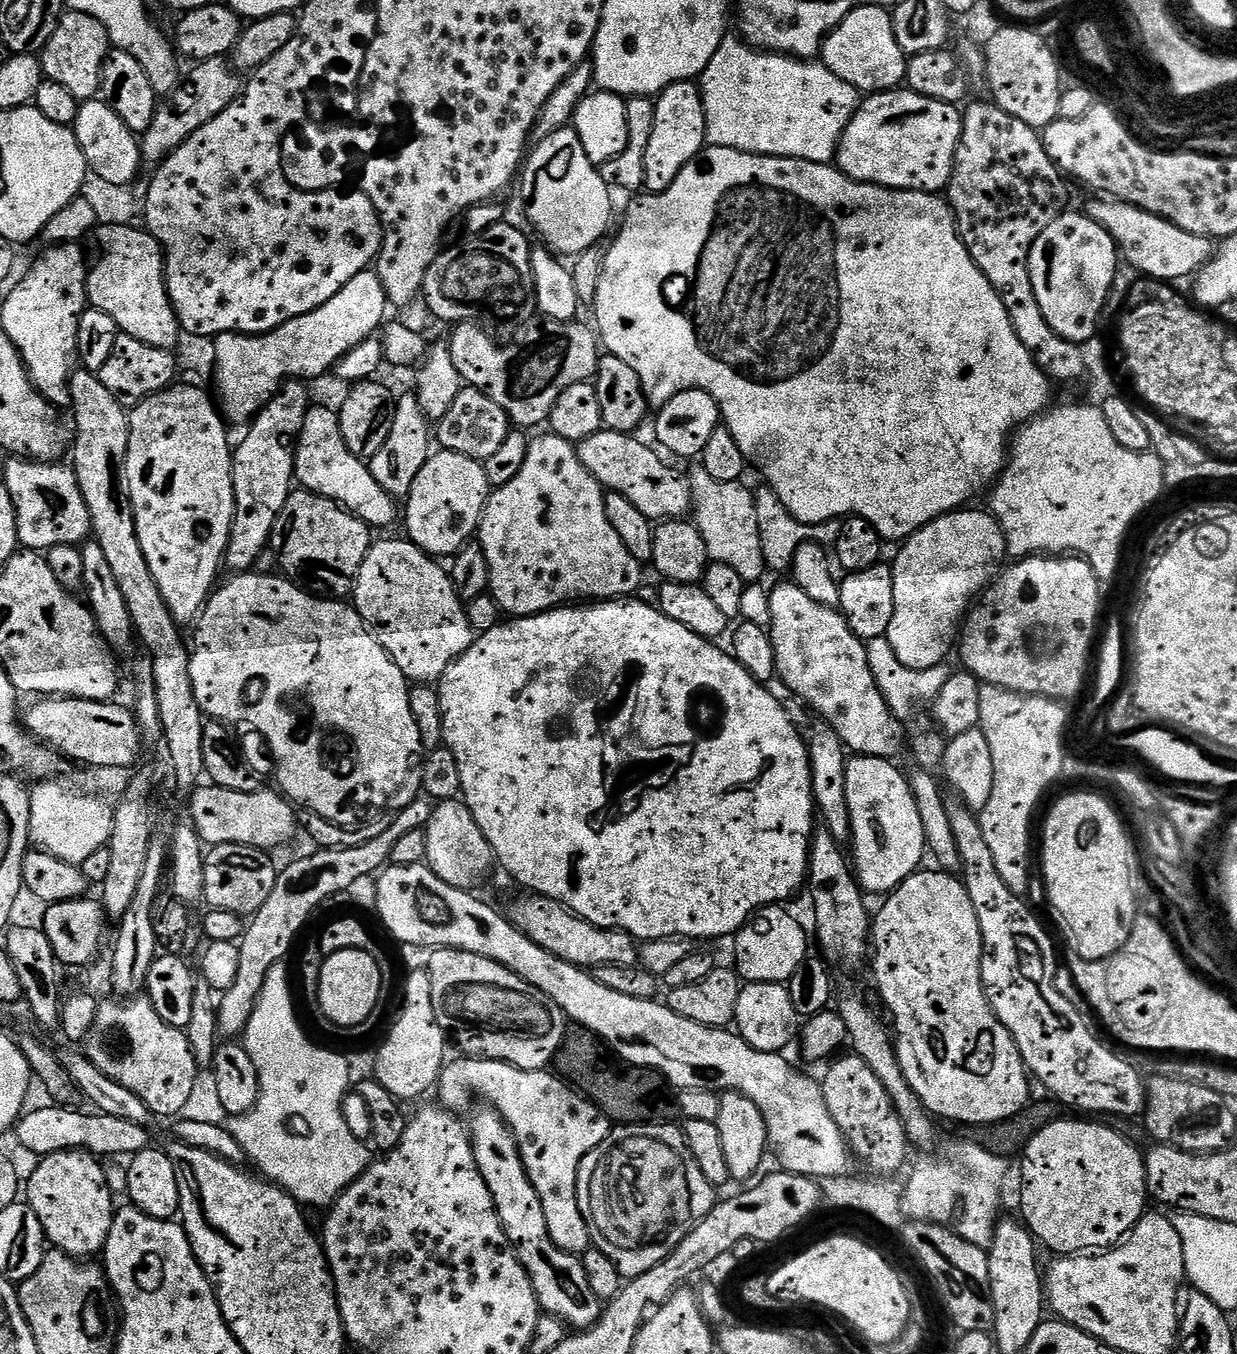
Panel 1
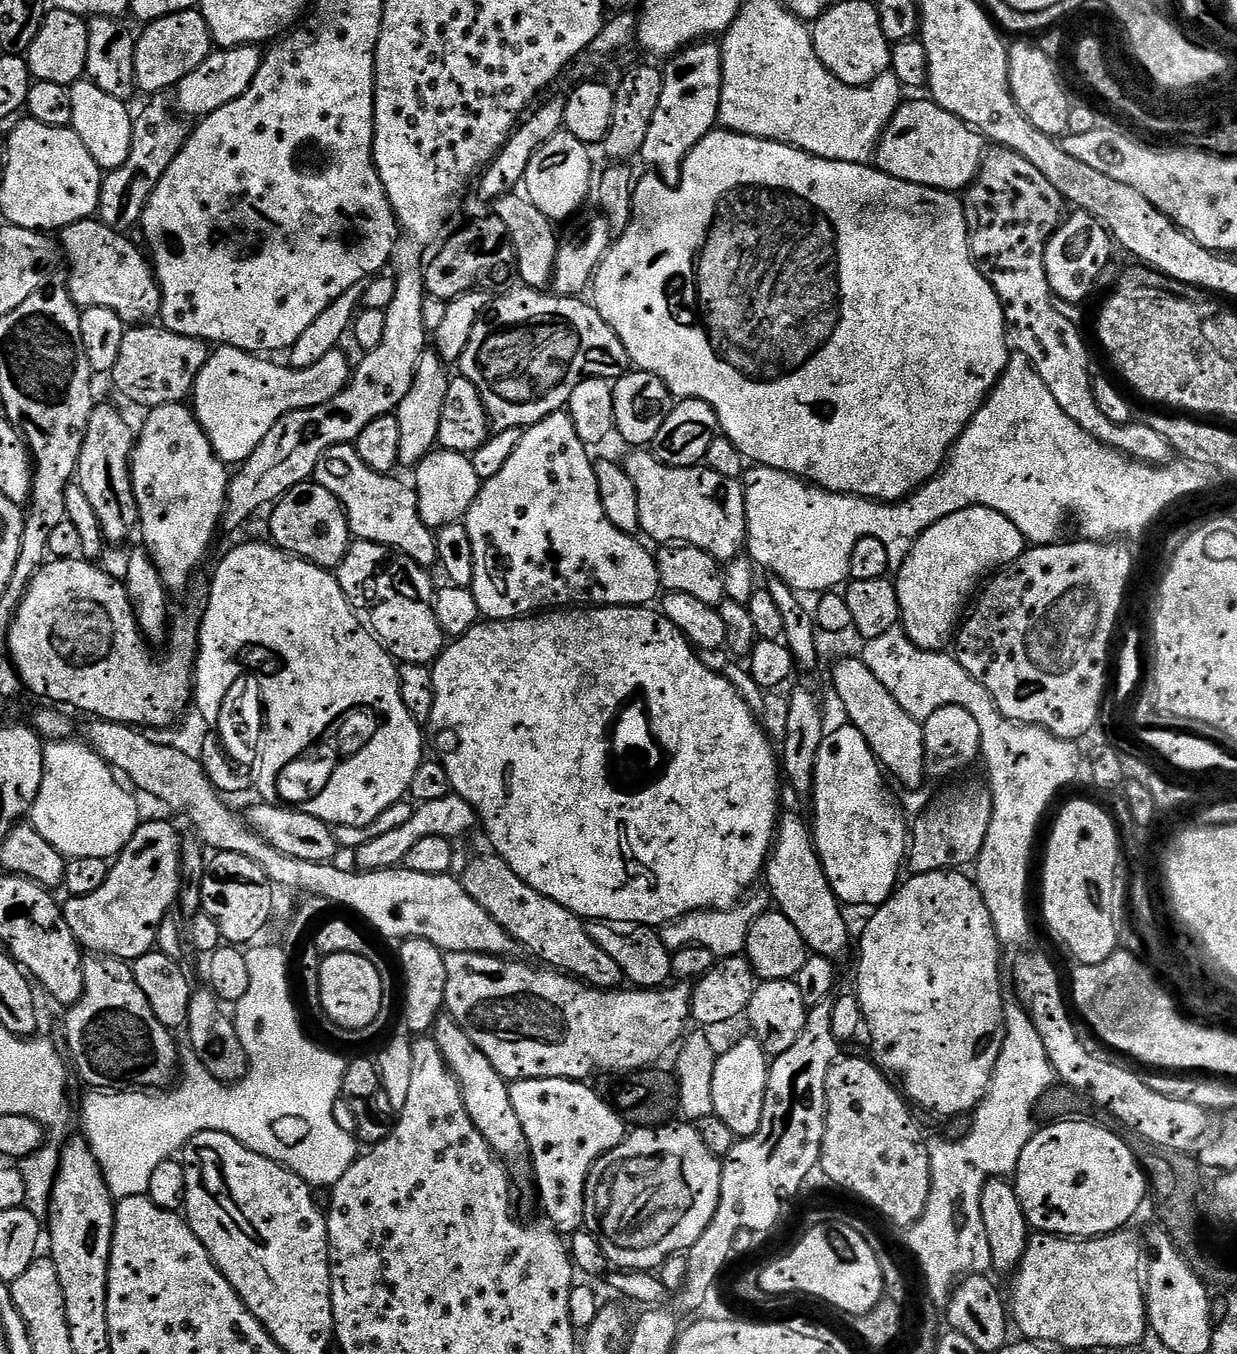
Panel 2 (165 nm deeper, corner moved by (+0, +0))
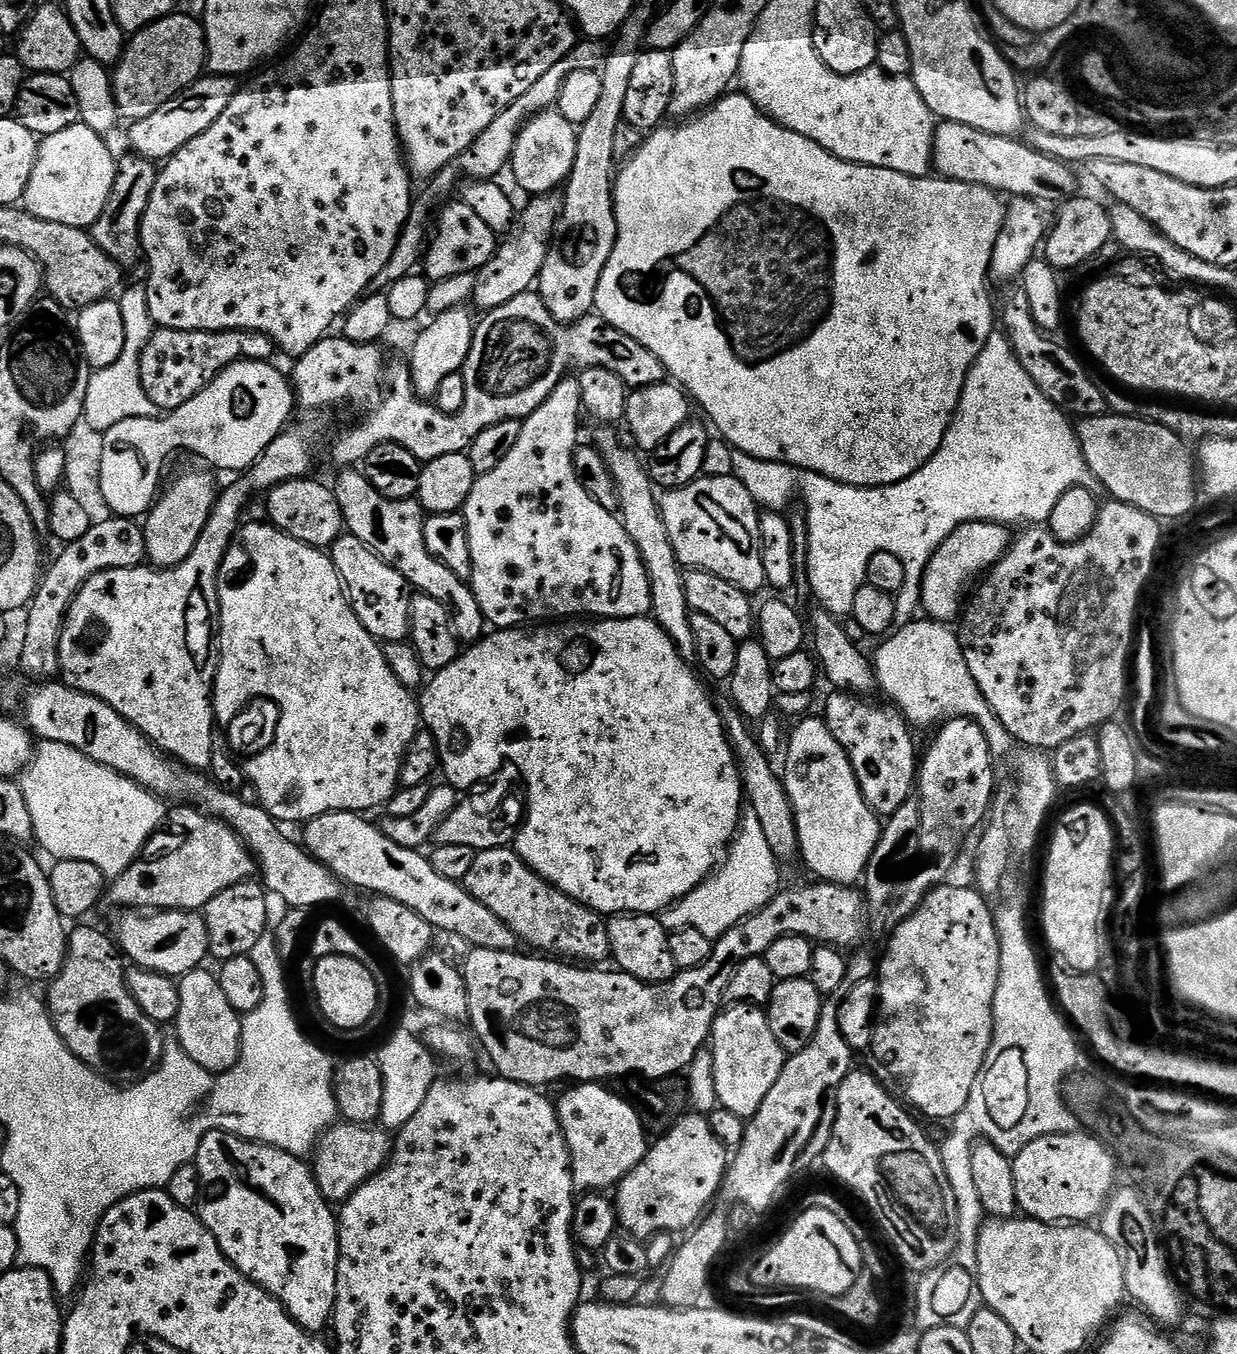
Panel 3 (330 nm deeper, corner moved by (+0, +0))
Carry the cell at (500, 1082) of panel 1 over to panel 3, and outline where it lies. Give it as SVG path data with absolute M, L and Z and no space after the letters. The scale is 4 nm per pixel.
M580 1082L555 1101L558 1122L570 1150L572 1181L577 1190L615 1189L620 1179L642 1162L650 1147L645 1126L632 1105L623 1095L615 1096L604 1088L607 1087L600 1082Z

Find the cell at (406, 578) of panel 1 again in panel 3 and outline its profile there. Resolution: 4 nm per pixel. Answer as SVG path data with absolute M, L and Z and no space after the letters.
M342 534L333 542L330 555L334 566L344 582L348 603L352 605L358 622L377 642L389 644L399 640L407 641L408 611L410 610L410 585L394 566L390 566L380 556L376 556L358 537Z

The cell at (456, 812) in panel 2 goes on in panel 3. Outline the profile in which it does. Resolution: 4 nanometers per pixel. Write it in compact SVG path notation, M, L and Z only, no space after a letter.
M500 782L494 783L490 788L490 797L486 804L486 792L482 786L471 789L465 798L457 799L454 810L441 822L436 831L434 840L442 846L470 846L476 853L491 848L506 848L515 841L517 832L526 815L526 800L521 789L514 785L504 786Z

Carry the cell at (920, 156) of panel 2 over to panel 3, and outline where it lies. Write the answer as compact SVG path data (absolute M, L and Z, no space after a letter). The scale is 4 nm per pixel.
M943 121L937 127L932 143L932 168L945 180L957 180L993 188L995 192L1025 200L1056 200L1063 202L1077 195L1077 169L1063 164L1058 158L1050 158L1020 138L995 136L979 132L965 124Z

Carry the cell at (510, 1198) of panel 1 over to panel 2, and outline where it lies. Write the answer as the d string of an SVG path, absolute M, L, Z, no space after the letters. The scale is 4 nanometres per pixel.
M437 1016L430 1035L436 1041L438 1050L442 1050L442 1058L460 1081L466 1112L493 1152L509 1165L518 1163L523 1156L525 1159L529 1155L528 1139L522 1130L522 1122L518 1122L518 1114L514 1114L509 1081L498 1074L498 1070L494 1070L490 1058L486 1058L486 1054L482 1054L482 1050L470 1042L470 1034L466 1034L466 1030L462 1030L462 1026L458 1026L451 1016Z

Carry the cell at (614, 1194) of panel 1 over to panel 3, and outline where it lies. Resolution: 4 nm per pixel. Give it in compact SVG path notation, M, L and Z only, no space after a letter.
M704 1114L681 1116L680 1121L657 1140L660 1141L657 1144L655 1141L649 1147L642 1162L627 1172L614 1189L614 1209L619 1227L641 1242L657 1236L659 1232L680 1234L683 1228L691 1229L709 1211L708 1203L715 1198L716 1191L719 1188L721 1191L730 1163L729 1149L715 1136L714 1130L708 1125L708 1116Z

